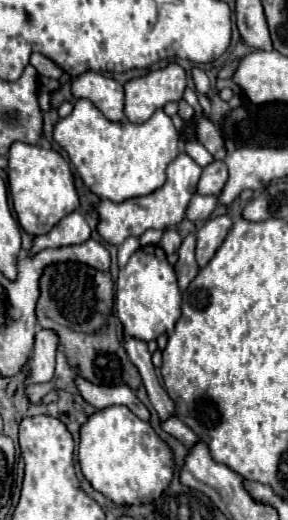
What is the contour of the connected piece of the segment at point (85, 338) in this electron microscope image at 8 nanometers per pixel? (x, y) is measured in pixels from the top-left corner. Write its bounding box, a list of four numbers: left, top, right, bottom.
[37,262,139,392]

